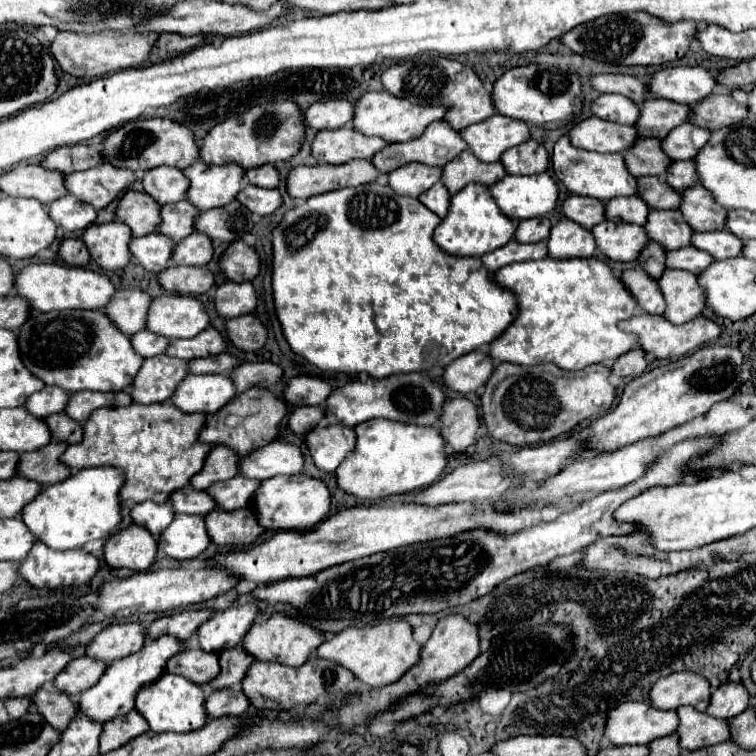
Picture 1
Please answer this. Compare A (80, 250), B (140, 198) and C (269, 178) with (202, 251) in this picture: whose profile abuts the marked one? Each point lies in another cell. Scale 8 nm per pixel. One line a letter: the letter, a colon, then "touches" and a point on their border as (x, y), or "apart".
A: apart
B: apart
C: apart

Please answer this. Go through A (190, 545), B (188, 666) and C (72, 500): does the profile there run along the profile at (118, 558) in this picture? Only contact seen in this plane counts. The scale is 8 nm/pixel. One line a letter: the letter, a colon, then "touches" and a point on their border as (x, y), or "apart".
A: touches (157, 545)
B: apart
C: touches (112, 533)

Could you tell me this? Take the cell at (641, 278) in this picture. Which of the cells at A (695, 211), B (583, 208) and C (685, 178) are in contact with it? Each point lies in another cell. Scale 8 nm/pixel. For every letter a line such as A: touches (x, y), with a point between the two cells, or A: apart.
A: apart
B: apart
C: apart

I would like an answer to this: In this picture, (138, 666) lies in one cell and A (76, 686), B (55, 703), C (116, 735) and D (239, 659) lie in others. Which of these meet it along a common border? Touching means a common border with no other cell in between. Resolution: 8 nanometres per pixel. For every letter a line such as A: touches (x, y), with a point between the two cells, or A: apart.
A: touches (96, 683)
B: touches (78, 706)
C: touches (119, 716)
D: apart

